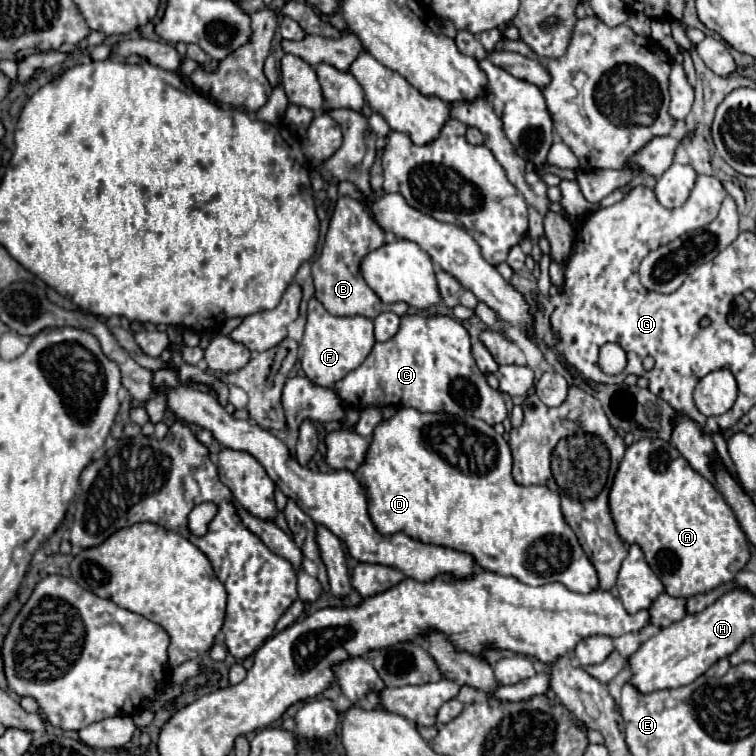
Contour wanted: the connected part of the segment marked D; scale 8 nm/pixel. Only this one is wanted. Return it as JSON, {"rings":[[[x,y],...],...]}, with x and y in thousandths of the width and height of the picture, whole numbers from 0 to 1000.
{"rings":[[[526,540],[526,545],[516,553],[508,556],[505,561],[497,563],[495,569],[495,582],[489,587],[484,611],[471,622],[471,632],[476,635],[476,640],[484,646],[484,656],[487,656],[487,675],[489,675],[489,685],[495,690],[495,696],[505,704],[505,706],[524,706],[524,704],[534,704],[537,709],[556,714],[561,720],[574,720],[574,722],[587,722],[587,725],[598,725],[603,730],[616,730],[627,738],[627,743],[648,757],[664,759],[664,762],[680,762],[693,772],[701,775],[717,775],[717,772],[728,772],[728,770],[741,770],[746,772],[751,780],[757,783],[783,783],[791,778],[791,759],[788,751],[783,749],[783,743],[778,741],[778,735],[772,733],[762,706],[757,704],[757,698],[749,693],[743,677],[741,677],[741,661],[738,653],[722,643],[688,643],[680,638],[677,632],[677,601],[672,593],[672,585],[640,556],[632,553],[608,553],[608,550],[595,550],[595,548],[561,548],[553,545],[548,540]]]}

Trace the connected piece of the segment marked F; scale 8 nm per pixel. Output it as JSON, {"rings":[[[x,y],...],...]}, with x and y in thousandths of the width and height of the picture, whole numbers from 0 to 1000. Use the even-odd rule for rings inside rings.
{"rings":[[[410,394],[407,399],[407,423],[399,447],[399,489],[402,495],[421,511],[437,513],[442,505],[452,503],[460,492],[474,487],[481,474],[489,468],[495,450],[495,429],[489,421],[466,418],[466,421],[447,421],[434,415],[434,410],[418,397]]]}

